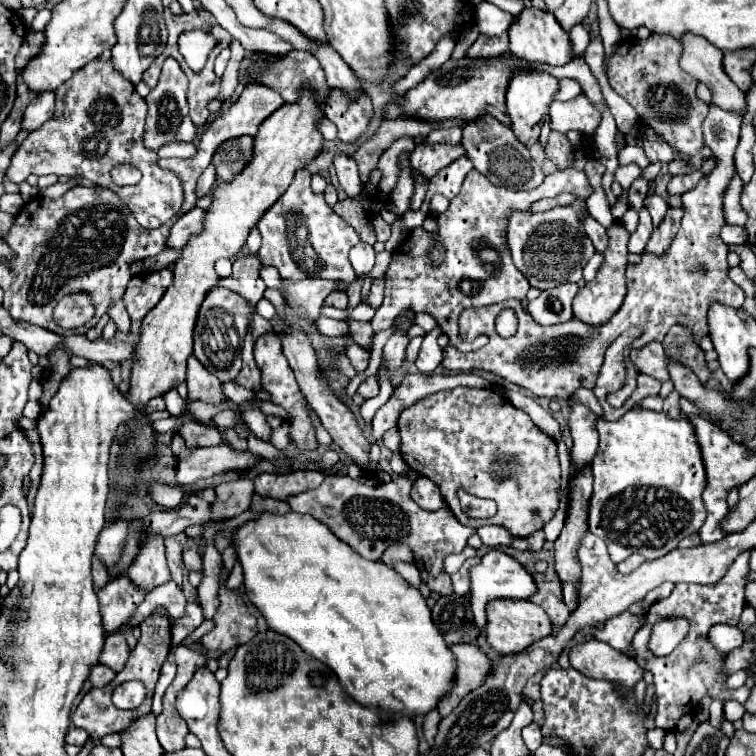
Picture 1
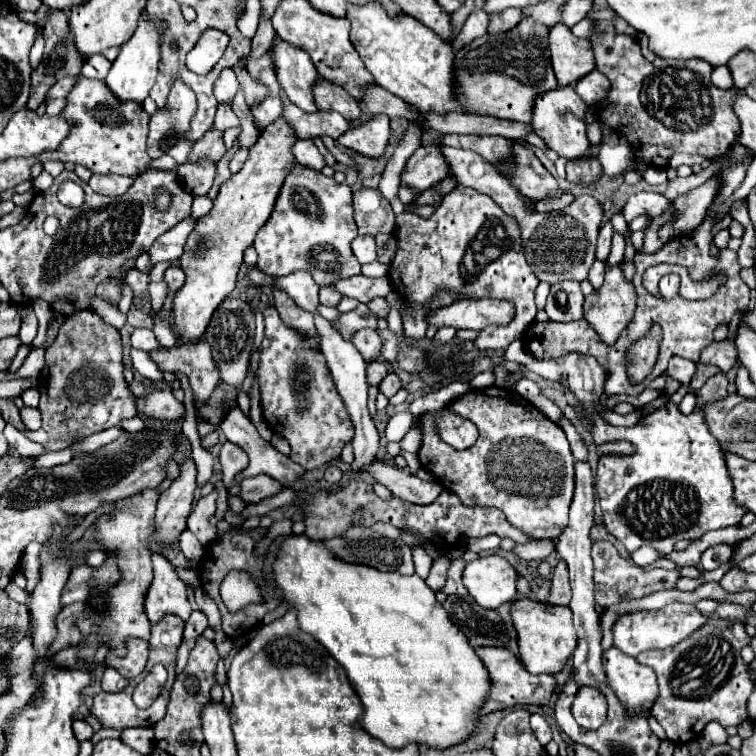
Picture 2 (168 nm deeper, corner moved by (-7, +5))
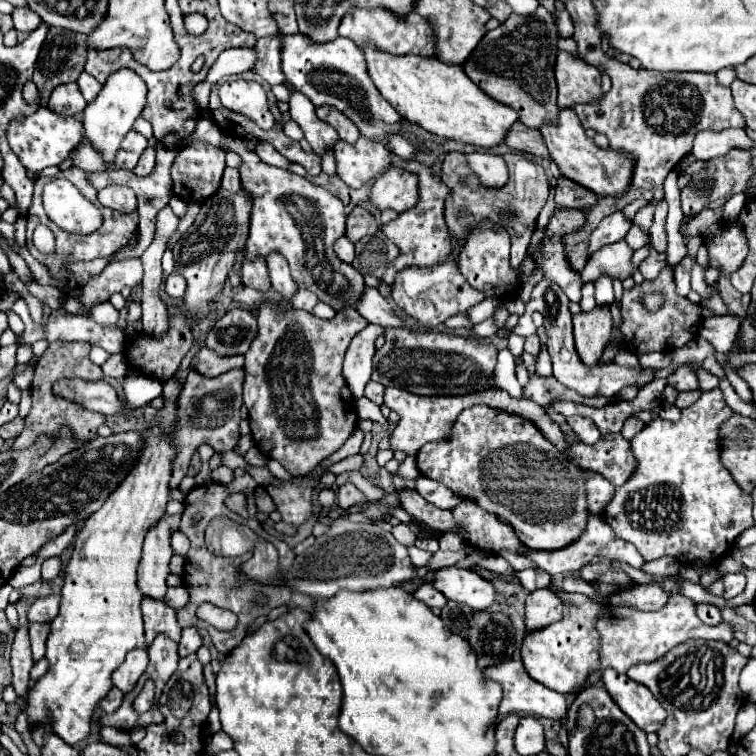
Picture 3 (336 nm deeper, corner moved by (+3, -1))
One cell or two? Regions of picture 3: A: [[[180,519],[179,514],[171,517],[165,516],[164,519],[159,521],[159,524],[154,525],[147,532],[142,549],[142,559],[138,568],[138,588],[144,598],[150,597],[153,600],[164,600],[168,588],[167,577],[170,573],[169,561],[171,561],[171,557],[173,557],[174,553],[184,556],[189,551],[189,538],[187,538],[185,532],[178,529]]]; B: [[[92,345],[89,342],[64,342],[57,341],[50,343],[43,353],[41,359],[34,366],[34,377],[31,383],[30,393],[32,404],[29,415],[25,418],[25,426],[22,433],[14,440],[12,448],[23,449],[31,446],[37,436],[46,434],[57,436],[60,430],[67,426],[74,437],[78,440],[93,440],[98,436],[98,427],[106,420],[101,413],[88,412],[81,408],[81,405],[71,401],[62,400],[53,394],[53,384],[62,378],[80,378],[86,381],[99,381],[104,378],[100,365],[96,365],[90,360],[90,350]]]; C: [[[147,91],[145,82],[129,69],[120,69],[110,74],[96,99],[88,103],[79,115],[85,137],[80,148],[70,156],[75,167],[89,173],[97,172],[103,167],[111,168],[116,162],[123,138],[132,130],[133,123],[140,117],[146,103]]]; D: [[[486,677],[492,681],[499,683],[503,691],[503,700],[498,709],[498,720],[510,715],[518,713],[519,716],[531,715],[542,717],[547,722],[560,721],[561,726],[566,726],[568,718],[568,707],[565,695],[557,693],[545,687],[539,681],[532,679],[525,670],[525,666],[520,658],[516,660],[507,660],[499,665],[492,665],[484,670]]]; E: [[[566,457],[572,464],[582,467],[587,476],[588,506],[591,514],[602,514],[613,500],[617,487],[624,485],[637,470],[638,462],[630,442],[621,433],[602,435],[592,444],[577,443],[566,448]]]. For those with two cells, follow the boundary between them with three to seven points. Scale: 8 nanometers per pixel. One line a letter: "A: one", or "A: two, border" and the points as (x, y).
A: two, border (177, 528), (169, 534), (170, 546), (174, 552)
B: one
C: two, border (84, 140), (98, 154), (98, 158), (103, 166)
D: one
E: two, border (584, 470), (591, 470), (600, 474), (616, 487)

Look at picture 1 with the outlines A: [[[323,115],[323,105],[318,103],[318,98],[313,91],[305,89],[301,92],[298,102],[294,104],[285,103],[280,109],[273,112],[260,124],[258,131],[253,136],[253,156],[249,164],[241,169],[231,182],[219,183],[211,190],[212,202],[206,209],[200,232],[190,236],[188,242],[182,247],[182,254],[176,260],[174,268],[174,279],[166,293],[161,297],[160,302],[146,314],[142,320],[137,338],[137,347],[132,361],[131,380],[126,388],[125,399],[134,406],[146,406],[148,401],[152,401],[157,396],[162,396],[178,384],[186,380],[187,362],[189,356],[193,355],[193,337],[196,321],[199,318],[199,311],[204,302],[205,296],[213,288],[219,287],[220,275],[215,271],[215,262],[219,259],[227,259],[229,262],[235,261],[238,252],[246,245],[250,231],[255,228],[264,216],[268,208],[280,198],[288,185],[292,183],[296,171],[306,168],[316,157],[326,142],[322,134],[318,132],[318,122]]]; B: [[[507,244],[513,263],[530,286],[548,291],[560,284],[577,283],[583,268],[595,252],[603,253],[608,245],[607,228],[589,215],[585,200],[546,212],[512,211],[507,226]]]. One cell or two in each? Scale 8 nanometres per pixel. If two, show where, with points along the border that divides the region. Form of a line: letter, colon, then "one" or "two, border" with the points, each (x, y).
A: one
B: two, border (589, 215), (580, 222), (580, 225), (591, 241), (595, 251)

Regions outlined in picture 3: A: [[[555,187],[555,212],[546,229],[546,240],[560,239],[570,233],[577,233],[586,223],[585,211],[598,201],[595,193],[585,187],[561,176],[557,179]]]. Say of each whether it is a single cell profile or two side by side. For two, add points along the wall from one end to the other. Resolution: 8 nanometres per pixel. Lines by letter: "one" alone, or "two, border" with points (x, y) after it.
A: two, border (556, 208), (575, 208), (584, 211)

